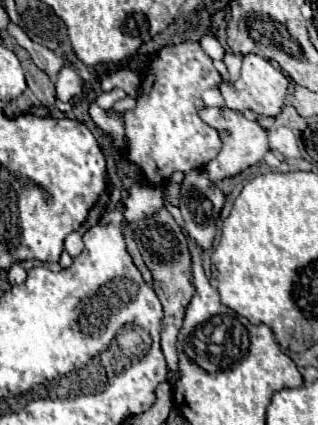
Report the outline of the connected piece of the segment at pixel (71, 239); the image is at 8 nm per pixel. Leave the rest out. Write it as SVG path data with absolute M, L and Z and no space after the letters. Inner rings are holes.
M72 232L68 238L66 238L66 250L72 258L76 258L80 252L82 252L84 244L82 244L82 236L78 232Z

